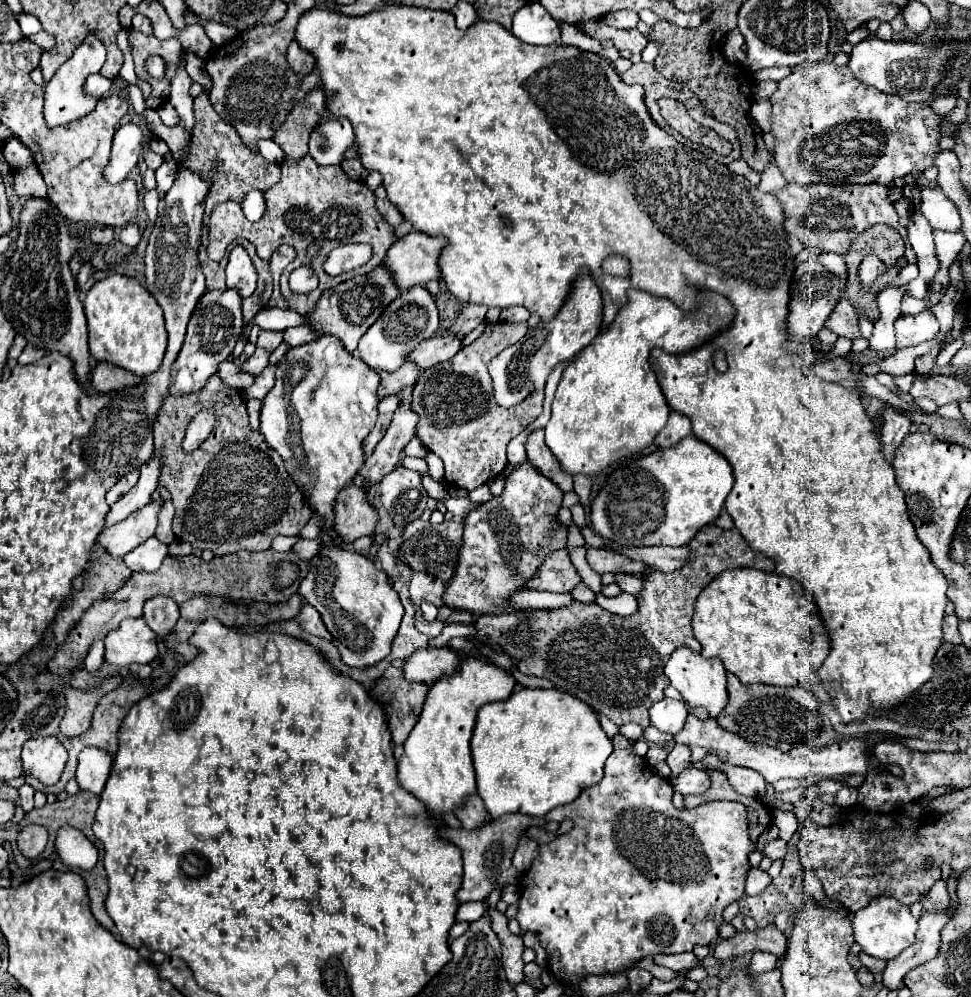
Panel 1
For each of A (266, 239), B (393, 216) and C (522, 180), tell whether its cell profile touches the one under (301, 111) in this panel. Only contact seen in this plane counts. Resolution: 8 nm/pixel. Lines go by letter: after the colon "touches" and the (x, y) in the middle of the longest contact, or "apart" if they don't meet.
A: touches (296, 158)
B: apart
C: touches (324, 91)

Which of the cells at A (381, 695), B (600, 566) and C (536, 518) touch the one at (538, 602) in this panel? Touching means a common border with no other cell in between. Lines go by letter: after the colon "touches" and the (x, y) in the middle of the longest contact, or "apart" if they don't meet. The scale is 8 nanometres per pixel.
A: apart
B: apart
C: touches (514, 595)

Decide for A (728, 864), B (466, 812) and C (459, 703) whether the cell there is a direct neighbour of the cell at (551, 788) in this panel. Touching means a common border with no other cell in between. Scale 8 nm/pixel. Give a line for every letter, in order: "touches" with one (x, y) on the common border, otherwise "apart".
A: touches (584, 789)
B: touches (484, 805)
C: touches (471, 737)

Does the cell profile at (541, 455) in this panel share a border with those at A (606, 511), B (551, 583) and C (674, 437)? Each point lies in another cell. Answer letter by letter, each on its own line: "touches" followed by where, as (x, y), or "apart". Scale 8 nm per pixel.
A: apart
B: apart
C: apart

